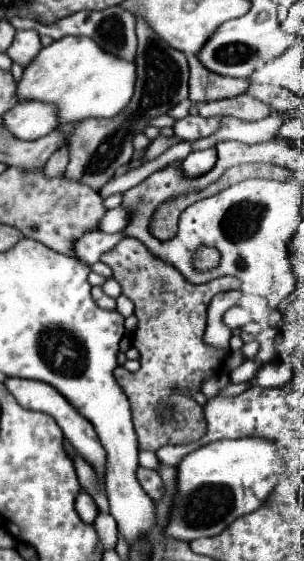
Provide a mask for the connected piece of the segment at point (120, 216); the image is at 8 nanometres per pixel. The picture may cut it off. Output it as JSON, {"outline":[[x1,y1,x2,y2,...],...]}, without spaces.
{"outline":[[118,205,106,213,106,219,102,219,98,231,104,231,104,233,122,231,128,225,128,221,130,221,130,211,124,205]]}

